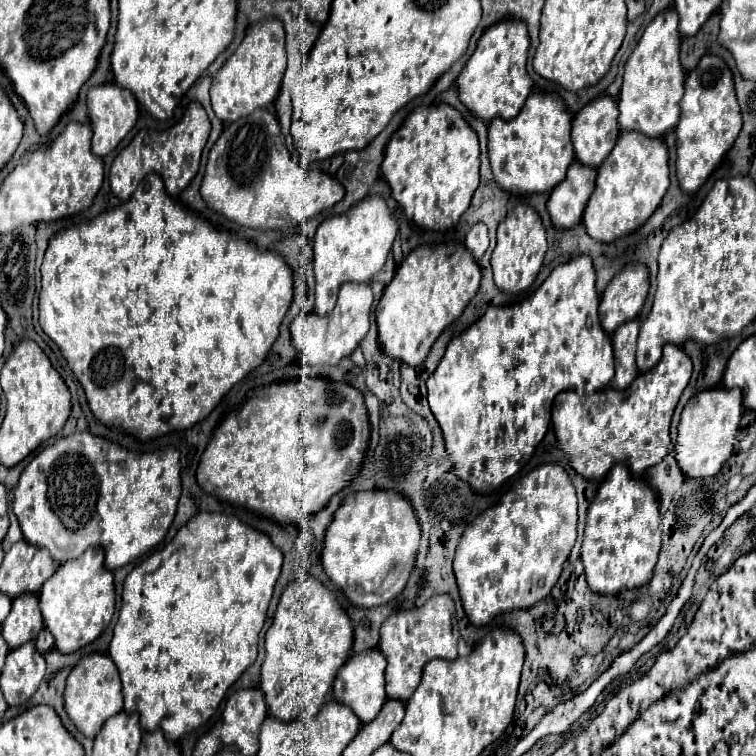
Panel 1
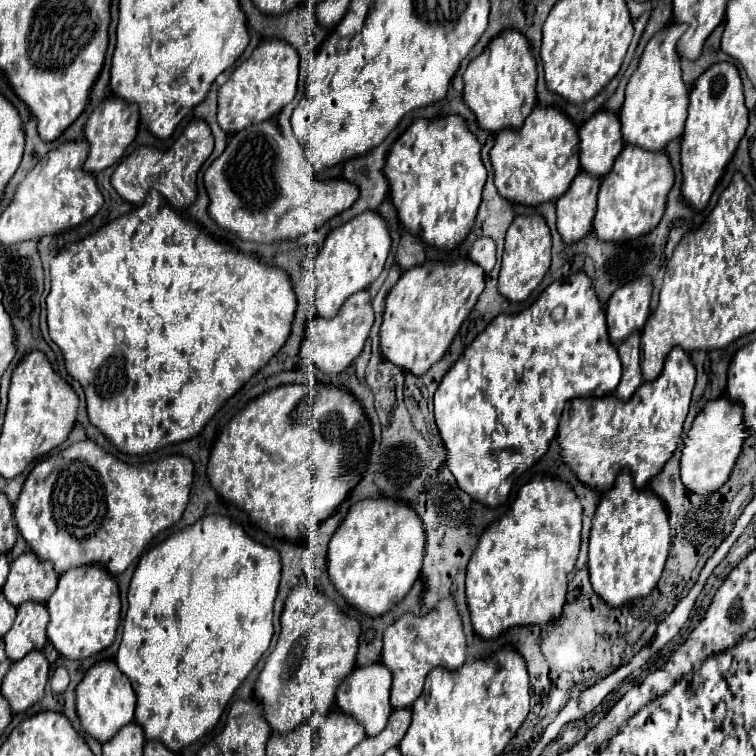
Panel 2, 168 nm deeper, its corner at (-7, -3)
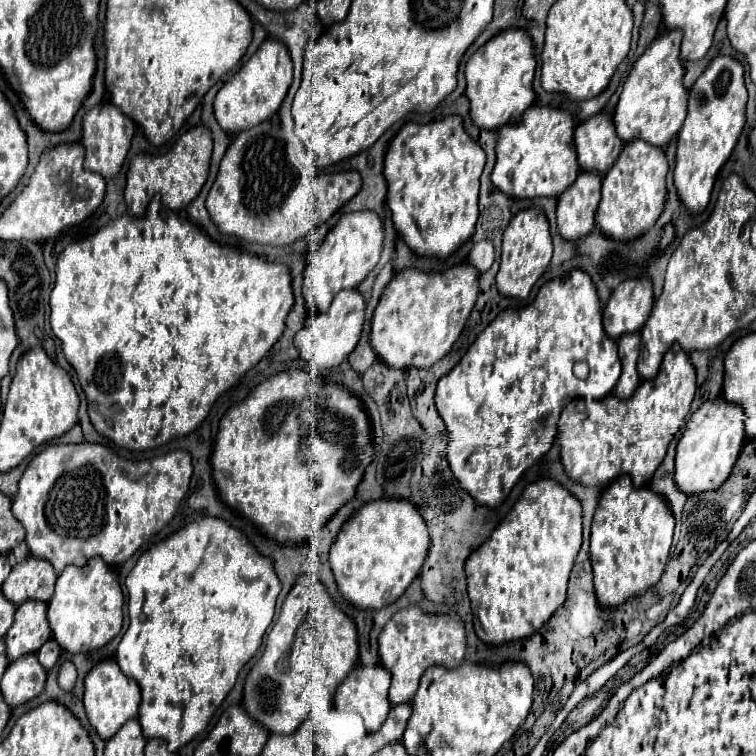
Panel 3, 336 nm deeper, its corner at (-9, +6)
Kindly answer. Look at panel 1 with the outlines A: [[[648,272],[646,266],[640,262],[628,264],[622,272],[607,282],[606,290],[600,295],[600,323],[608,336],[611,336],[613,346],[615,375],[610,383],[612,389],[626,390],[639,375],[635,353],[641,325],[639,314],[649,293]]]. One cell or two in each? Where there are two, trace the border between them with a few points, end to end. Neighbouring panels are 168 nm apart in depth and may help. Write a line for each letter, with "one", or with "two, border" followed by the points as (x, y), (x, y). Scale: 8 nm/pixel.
A: two, border (639, 319), (625, 320), (611, 336)

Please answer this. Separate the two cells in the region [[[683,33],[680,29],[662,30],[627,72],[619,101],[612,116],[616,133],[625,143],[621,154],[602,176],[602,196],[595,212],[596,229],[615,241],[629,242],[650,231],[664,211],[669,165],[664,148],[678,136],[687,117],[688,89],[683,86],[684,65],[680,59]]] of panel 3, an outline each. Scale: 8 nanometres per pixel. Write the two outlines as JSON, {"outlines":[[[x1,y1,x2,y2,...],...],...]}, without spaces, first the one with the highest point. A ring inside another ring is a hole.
{"outlines":[[[663,29,627,72,612,116,616,133,624,143,644,139,665,148,678,136,688,112,688,89,683,86,684,65,680,59,682,38,680,29]],[[644,139,625,143,621,154,602,176,602,196,595,212,596,229,615,241,629,242,650,231,664,211,669,165,664,148]]]}

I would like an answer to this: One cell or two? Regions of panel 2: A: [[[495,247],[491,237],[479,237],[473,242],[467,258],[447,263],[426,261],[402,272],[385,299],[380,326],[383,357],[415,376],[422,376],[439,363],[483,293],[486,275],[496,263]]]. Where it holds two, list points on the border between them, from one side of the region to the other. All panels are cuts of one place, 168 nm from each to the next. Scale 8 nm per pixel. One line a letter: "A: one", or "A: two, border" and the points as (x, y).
A: two, border (467, 258), (477, 263), (487, 273)

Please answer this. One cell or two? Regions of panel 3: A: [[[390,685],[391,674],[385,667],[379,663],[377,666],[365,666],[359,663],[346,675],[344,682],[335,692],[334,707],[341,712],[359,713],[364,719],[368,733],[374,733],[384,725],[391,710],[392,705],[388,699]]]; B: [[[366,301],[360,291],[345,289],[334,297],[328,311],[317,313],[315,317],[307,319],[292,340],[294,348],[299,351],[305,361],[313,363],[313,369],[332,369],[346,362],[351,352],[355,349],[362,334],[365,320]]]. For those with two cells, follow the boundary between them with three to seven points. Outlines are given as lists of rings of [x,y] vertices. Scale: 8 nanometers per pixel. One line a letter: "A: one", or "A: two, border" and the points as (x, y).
A: one
B: one

